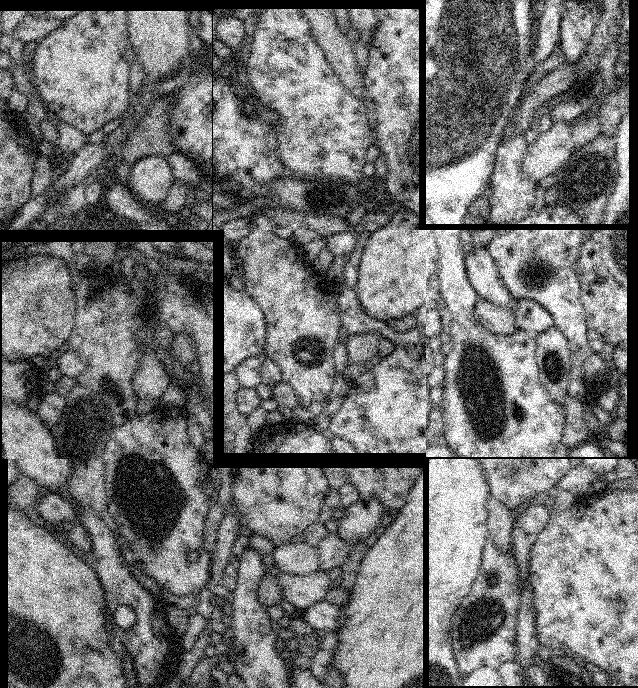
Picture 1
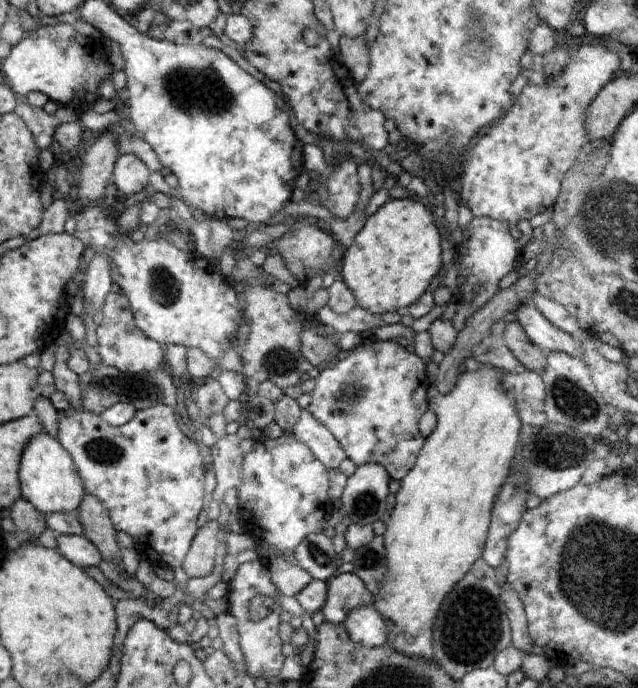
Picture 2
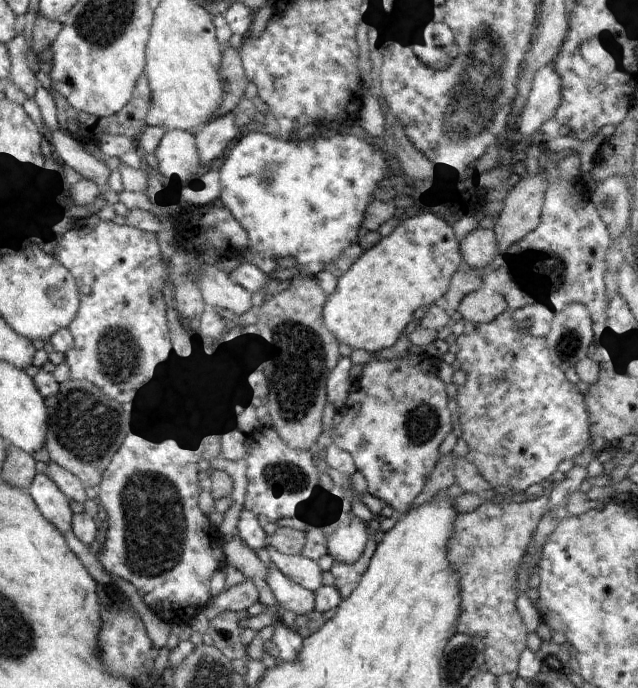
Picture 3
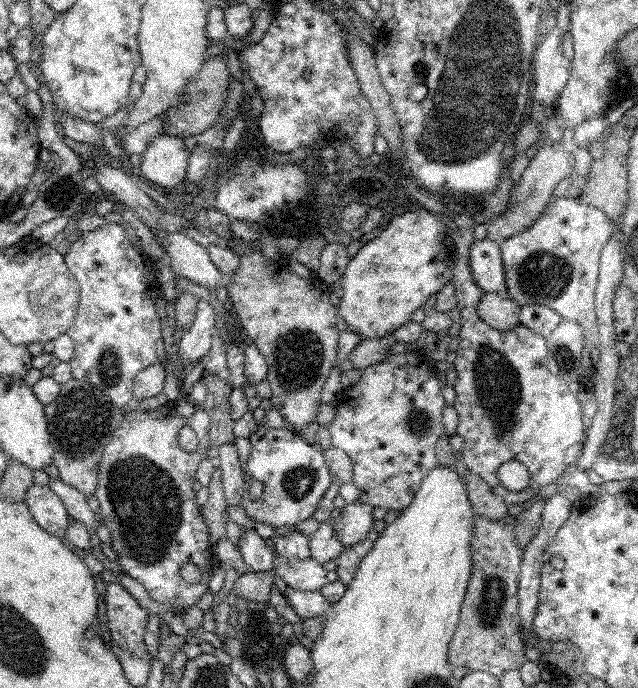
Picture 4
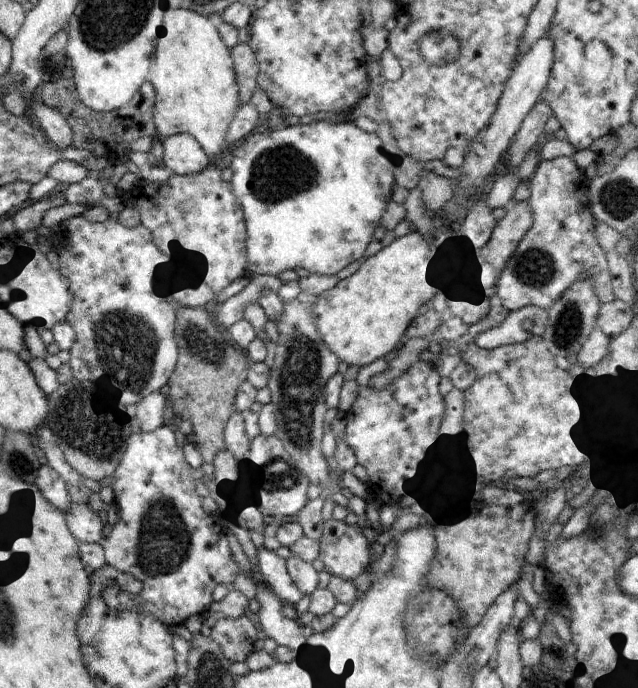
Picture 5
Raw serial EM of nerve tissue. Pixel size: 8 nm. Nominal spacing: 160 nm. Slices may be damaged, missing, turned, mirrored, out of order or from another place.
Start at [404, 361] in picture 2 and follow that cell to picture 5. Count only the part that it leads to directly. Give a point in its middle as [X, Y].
[394, 432]

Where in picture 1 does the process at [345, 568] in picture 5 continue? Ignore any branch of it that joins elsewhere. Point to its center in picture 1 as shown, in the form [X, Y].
[360, 520]

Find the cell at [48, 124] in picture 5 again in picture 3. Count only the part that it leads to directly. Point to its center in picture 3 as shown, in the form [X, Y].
[68, 151]

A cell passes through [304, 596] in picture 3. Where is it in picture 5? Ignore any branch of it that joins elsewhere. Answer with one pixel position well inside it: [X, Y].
[273, 569]

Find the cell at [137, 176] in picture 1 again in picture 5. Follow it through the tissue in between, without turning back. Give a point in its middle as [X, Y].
[183, 154]

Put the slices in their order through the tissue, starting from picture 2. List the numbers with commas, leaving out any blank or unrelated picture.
2, 1, 4, 3, 5

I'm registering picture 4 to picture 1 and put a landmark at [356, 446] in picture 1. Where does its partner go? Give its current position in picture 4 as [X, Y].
[345, 452]

